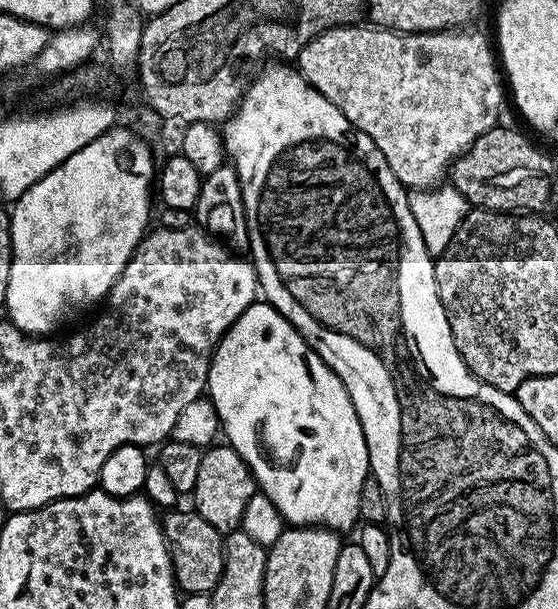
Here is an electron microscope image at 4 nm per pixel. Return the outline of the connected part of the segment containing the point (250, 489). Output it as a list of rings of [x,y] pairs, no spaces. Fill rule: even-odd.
[[[216,443],[204,449],[202,463],[198,470],[198,483],[194,483],[191,500],[196,500],[194,511],[210,523],[222,535],[227,535],[241,528],[243,512],[250,499],[258,491],[258,486],[250,467],[227,443]]]

